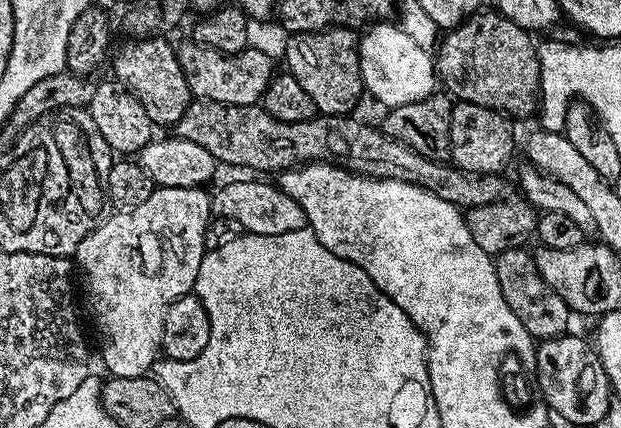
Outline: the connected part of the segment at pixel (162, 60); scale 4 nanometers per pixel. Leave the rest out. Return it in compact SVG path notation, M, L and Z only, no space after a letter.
M133 39L130 45L125 45L112 58L116 80L126 85L143 103L143 111L153 120L154 126L176 126L179 119L187 111L191 94L187 87L187 79L179 67L177 49L169 46L165 39Z

